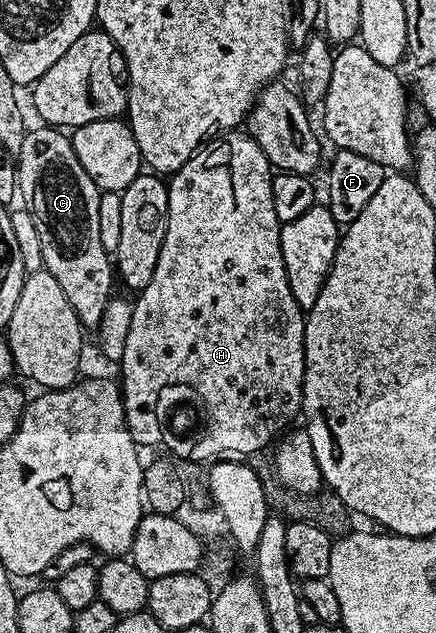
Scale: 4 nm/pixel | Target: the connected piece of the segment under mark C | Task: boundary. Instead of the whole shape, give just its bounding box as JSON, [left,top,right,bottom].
[18,127,114,330]

